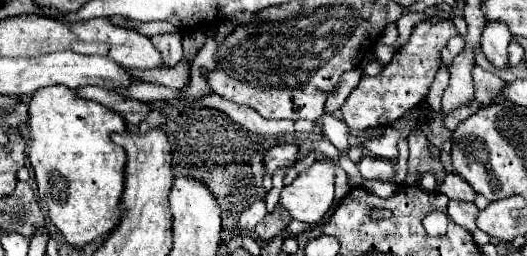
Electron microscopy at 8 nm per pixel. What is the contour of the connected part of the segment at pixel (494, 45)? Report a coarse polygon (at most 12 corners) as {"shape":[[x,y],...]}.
{"shape":[[490,23],[482,33],[488,61],[508,67],[510,31],[504,23]]}

